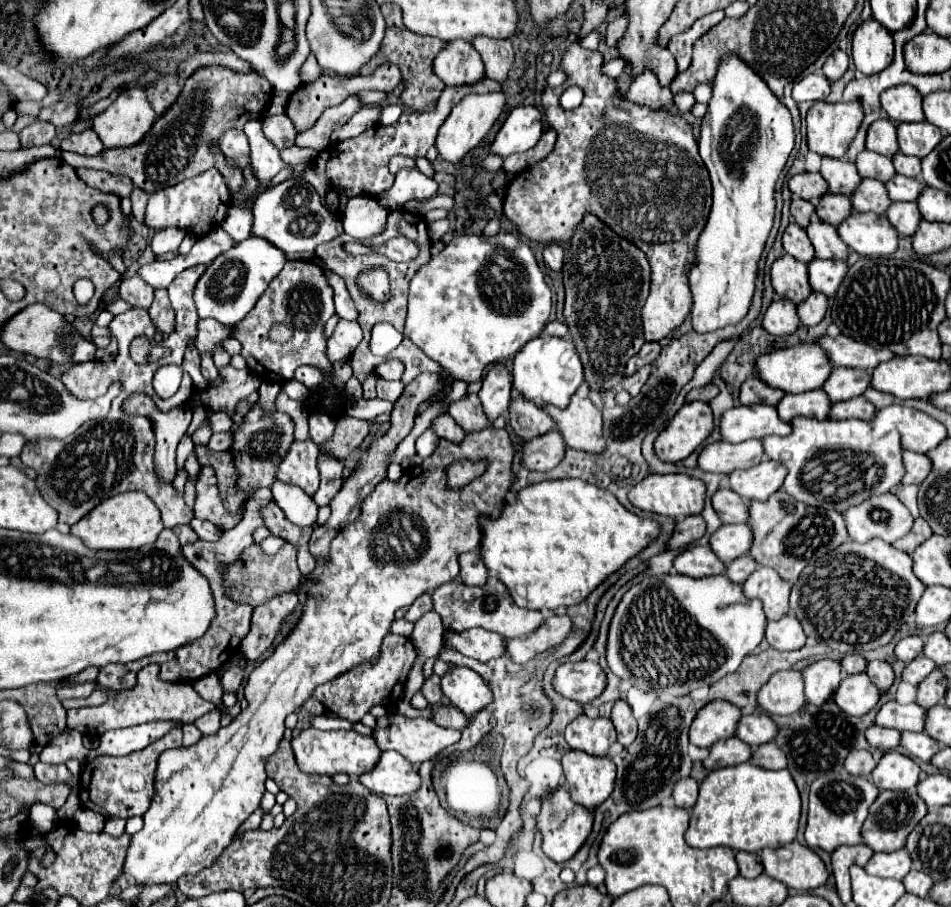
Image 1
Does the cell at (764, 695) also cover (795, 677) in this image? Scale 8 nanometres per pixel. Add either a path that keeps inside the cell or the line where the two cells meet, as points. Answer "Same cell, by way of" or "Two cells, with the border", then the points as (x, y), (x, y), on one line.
Same cell, by way of (765, 691)

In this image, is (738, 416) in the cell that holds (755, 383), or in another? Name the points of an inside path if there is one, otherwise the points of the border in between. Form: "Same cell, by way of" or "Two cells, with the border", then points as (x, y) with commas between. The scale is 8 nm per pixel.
Two cells, with the border (738, 403), (747, 406), (755, 404), (776, 406)

